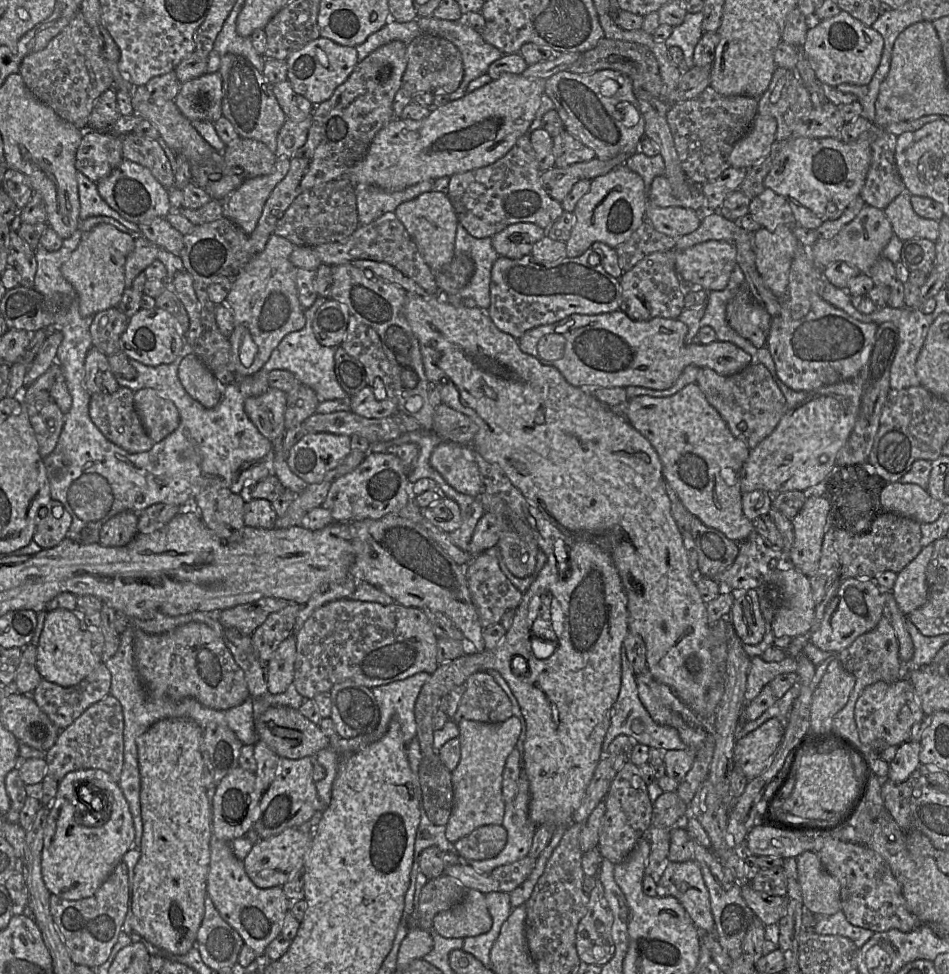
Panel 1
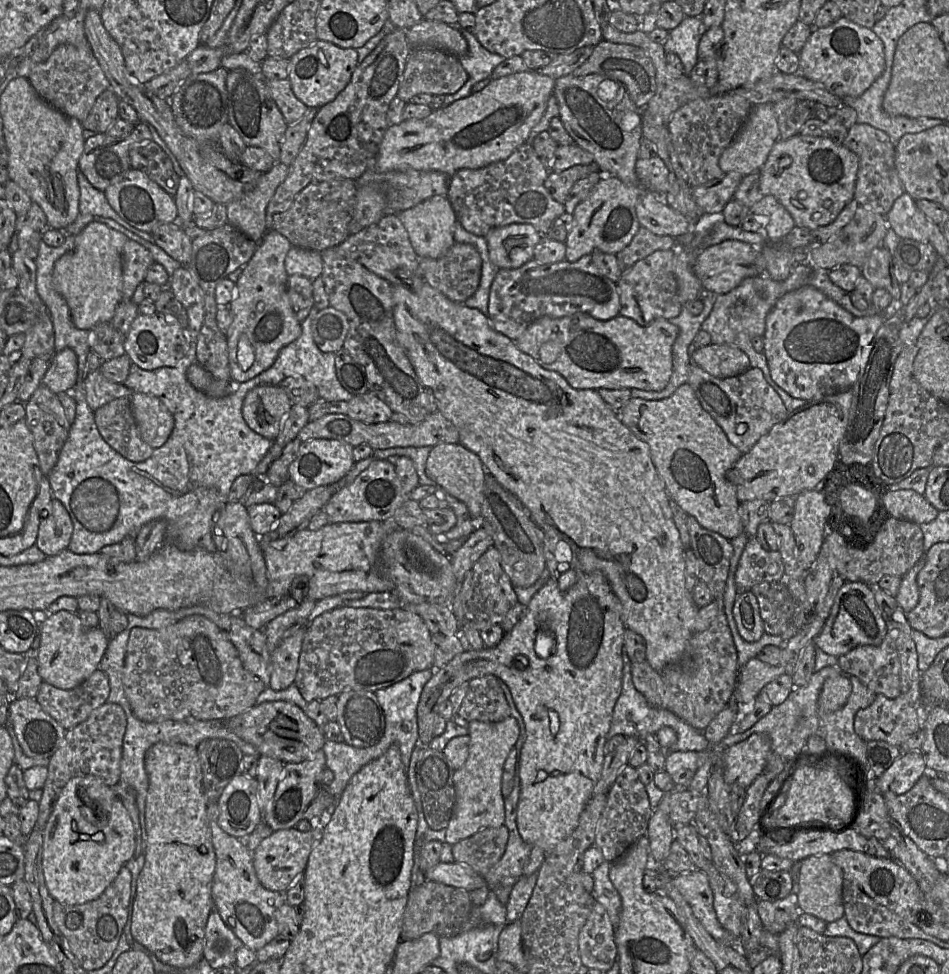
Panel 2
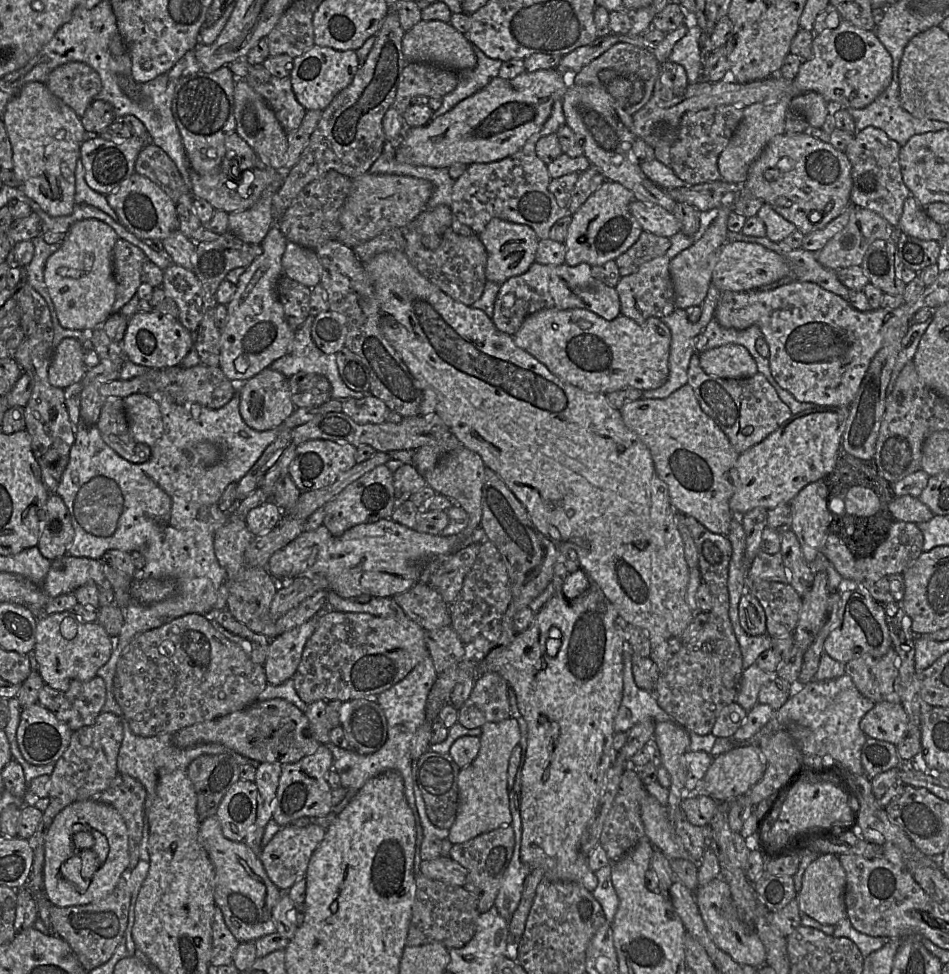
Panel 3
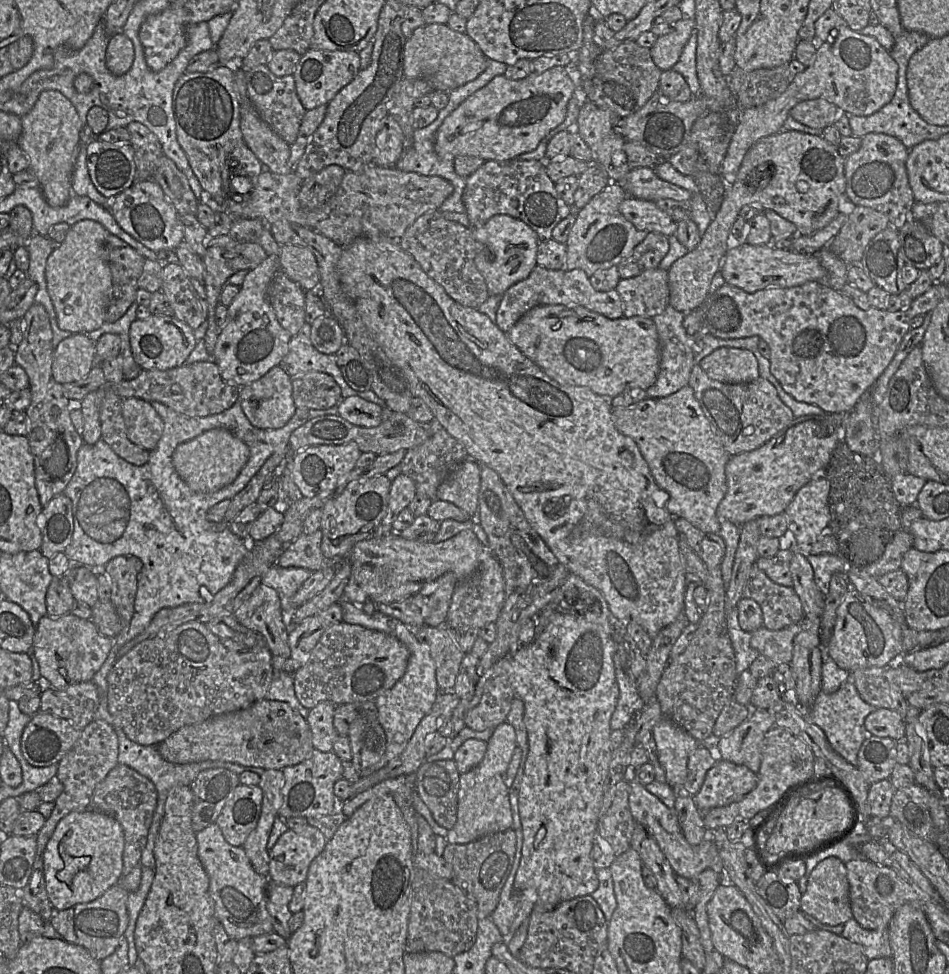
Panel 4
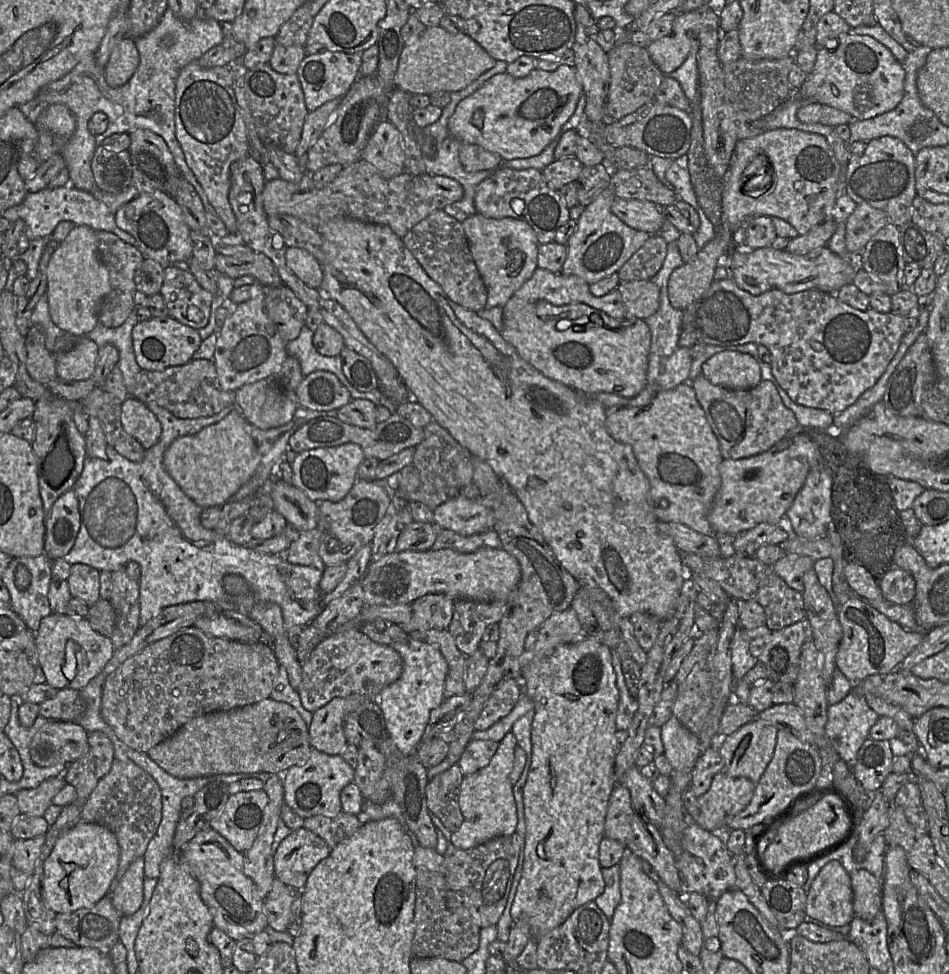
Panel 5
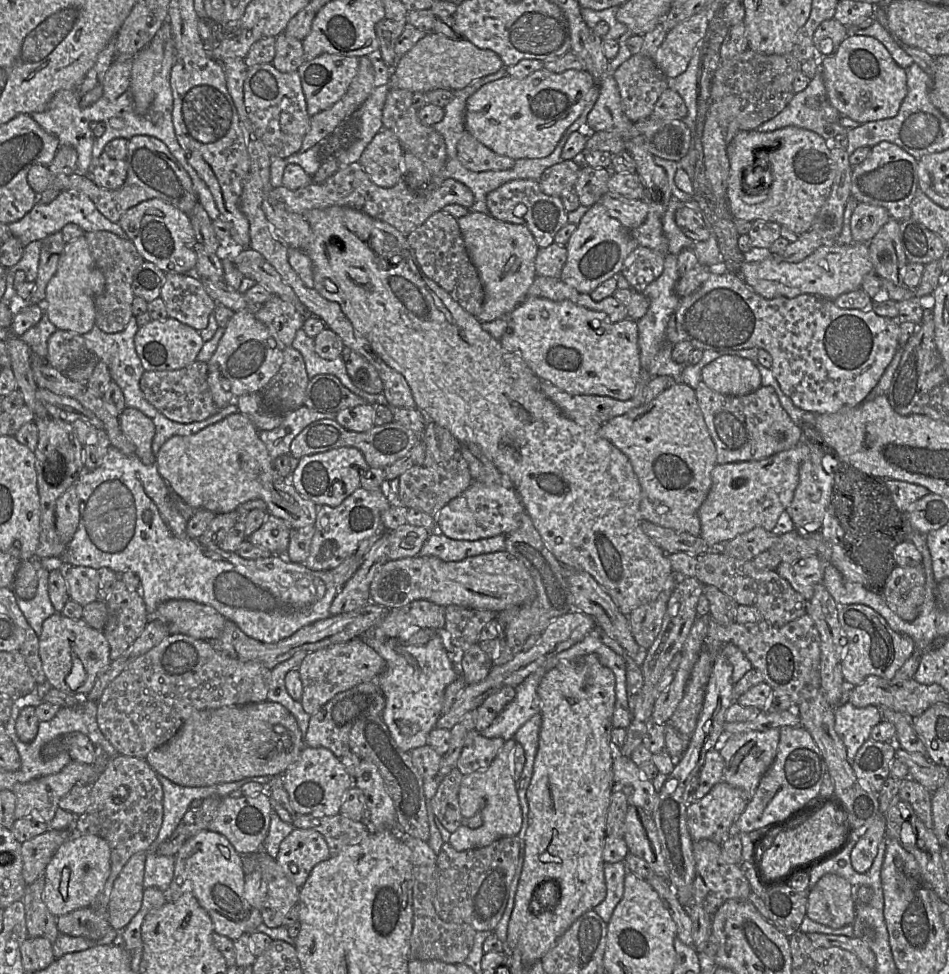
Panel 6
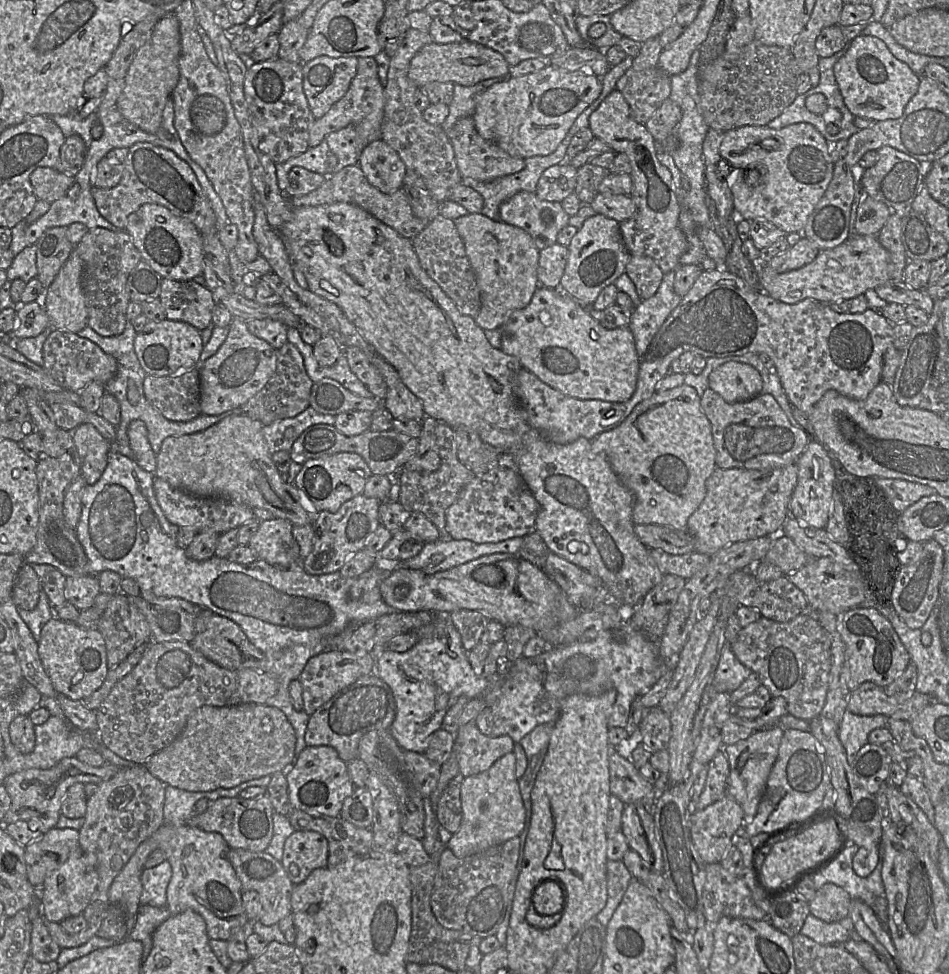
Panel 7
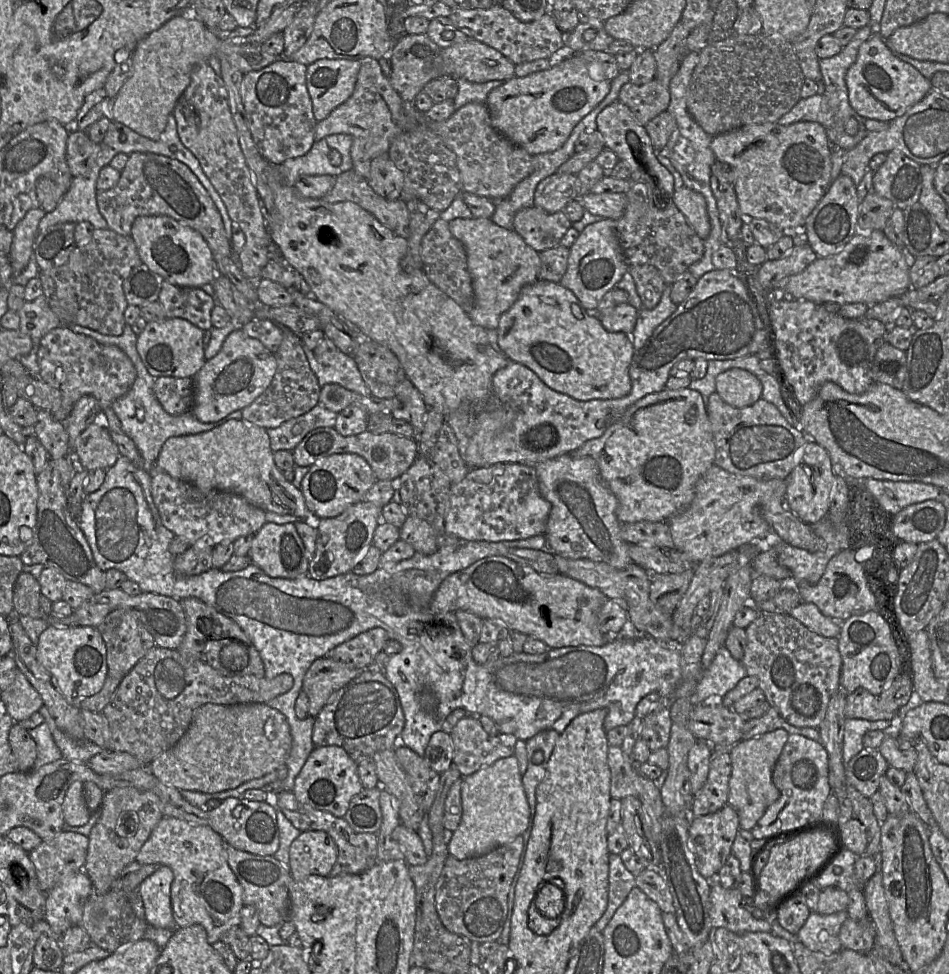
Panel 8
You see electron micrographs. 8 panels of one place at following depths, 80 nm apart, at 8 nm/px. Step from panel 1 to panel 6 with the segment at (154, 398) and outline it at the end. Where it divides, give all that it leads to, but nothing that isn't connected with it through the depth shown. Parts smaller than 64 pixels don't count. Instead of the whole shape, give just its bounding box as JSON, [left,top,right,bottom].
[120,407,156,465]

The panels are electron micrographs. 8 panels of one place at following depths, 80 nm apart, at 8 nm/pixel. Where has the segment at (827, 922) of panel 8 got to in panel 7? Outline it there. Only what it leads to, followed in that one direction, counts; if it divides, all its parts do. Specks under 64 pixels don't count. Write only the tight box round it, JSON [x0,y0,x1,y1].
[800,914,854,945]

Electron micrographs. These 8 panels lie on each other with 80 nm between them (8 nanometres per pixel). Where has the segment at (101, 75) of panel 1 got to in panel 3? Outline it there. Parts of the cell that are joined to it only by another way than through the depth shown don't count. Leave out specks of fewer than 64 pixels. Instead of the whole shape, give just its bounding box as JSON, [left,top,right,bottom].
[45,62,102,118]

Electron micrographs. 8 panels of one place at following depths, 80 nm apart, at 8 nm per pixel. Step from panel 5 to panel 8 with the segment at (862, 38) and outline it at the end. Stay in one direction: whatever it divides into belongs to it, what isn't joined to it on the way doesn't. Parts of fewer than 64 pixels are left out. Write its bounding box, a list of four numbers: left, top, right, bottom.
[845,34,932,121]

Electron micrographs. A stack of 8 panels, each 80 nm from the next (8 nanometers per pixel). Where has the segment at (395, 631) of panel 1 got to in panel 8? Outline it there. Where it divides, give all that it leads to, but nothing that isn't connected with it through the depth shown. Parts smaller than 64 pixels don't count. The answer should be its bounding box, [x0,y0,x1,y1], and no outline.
[301,656,363,717]

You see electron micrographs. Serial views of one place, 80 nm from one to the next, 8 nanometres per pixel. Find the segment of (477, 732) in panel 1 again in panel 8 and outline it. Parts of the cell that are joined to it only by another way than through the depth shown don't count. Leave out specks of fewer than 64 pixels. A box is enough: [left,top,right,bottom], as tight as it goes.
[447,755,530,860]

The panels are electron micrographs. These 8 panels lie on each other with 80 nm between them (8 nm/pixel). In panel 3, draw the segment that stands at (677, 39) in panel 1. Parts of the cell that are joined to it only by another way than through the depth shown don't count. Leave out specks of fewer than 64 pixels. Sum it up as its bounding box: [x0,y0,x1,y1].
[668,13,702,83]

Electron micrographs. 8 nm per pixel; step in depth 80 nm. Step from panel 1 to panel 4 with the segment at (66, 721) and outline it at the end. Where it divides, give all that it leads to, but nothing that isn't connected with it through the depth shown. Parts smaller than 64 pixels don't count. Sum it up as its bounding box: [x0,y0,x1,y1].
[40,681,99,730]

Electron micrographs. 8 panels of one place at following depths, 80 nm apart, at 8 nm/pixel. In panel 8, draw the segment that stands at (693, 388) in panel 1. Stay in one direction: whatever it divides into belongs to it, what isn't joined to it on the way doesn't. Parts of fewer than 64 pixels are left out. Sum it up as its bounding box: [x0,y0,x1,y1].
[573,387,715,524]

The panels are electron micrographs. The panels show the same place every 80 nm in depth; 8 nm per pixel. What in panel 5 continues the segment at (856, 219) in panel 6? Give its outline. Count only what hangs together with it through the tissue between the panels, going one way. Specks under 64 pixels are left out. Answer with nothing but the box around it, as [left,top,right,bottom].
[845,204,889,254]

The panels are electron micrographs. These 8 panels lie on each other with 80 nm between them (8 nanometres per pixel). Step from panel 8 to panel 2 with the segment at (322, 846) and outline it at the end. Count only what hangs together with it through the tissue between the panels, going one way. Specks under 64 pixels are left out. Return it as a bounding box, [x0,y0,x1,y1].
[253,826,322,892]

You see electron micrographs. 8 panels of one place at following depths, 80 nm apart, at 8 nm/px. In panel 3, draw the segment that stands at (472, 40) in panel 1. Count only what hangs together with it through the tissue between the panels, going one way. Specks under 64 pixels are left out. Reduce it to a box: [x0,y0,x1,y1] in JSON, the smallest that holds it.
[430,45,503,121]

